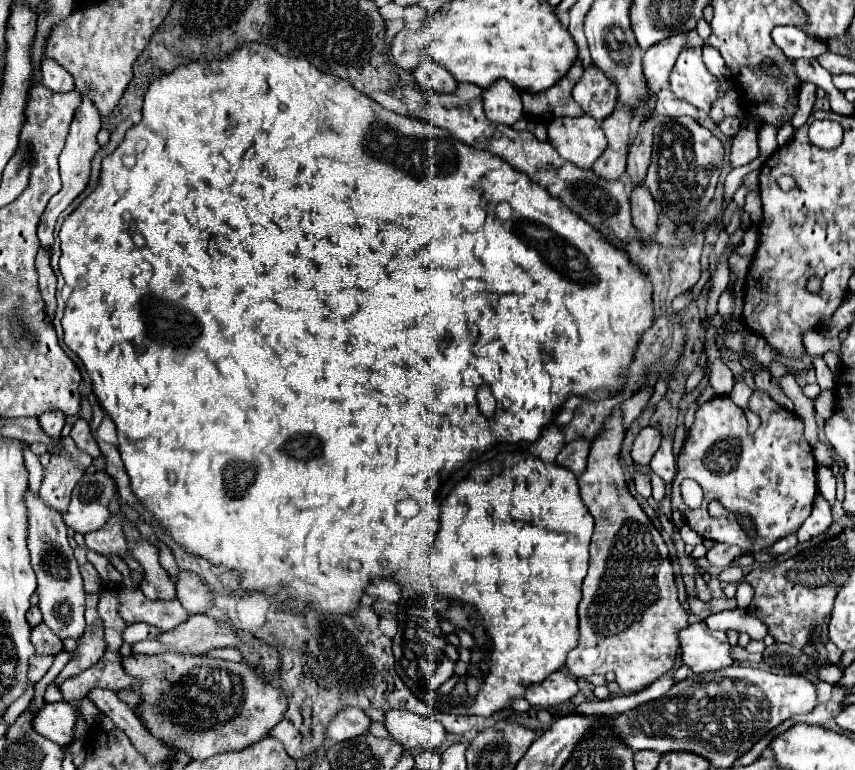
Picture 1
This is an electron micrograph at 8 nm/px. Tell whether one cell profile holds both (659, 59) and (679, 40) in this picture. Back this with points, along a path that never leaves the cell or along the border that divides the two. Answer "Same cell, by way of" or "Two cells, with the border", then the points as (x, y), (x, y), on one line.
Same cell, by way of (668, 48)

